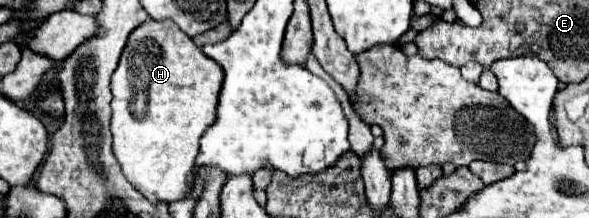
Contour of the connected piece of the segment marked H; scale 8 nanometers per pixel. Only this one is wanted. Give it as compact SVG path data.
M171 19L139 25L111 77L113 155L127 181L149 201L177 201L189 193L203 133L217 119L223 69Z

